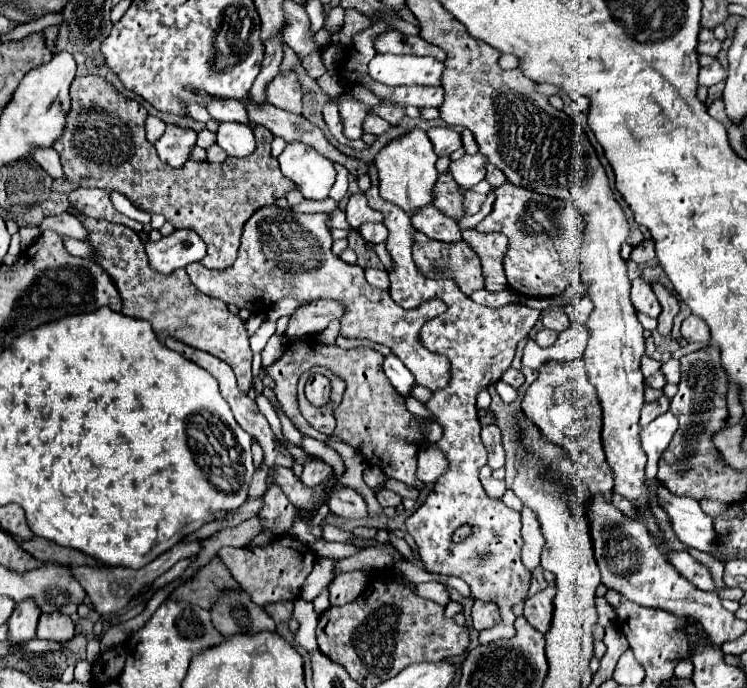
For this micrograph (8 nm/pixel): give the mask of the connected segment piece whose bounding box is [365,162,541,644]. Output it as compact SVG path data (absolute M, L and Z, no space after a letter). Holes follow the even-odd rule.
M373 162L369 164L367 174L371 178L371 188L365 192L367 202L369 206L385 214L383 224L389 230L385 244L387 252L393 258L393 270L389 272L389 294L393 302L403 308L415 308L421 304L421 300L441 298L447 304L445 314L433 318L421 328L421 342L427 350L445 356L451 364L449 386L433 392L431 400L423 402L423 406L443 428L443 436L437 442L437 448L445 454L449 464L439 480L429 488L429 496L425 498L425 502L407 518L407 532L419 546L419 556L429 572L463 578L471 586L473 598L497 602L501 610L501 622L489 630L483 630L479 634L479 642L487 644L499 638L511 638L515 634L515 614L511 606L527 598L531 572L521 562L521 514L507 508L501 500L487 498L479 480L479 468L487 464L487 450L479 436L481 422L475 408L475 398L483 388L497 382L501 374L511 366L517 342L529 334L541 312L515 302L499 308L489 308L461 294L461 290L457 290L457 284L449 278L425 278L411 258L413 240L409 216L401 208L379 198L377 168ZM463 524L473 526L473 536L461 544L453 544L451 534Z

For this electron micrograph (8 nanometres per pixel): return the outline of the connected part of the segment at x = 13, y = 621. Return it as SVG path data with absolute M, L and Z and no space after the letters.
M19 602L7 622L9 640L15 644L21 644L21 642L35 638L35 628L37 628L39 616L41 616L41 612L37 610L37 606L33 606L33 602Z

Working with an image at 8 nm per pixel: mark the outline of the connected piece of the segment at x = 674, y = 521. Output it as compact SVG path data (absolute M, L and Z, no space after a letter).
M657 486L659 506L667 512L675 536L697 550L711 552L715 546L713 518L709 518L697 500L687 496L675 496L667 488Z

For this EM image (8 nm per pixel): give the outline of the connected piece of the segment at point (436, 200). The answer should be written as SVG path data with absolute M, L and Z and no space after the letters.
M441 174L435 188L433 188L433 206L437 206L443 214L451 216L455 222L461 222L465 216L463 206L463 190L453 182L449 174Z

